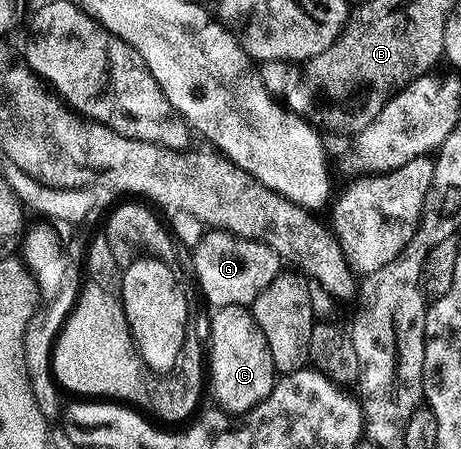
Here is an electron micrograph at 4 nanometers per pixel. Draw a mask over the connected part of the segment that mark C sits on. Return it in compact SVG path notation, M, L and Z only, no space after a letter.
M238 304L237 306L225 306L216 308L211 316L211 344L209 340L209 352L211 348L211 388L215 391L215 400L220 409L228 414L246 414L256 408L263 399L273 390L277 373L273 354L269 354L269 346L265 342L265 334L257 326L255 317L251 314L250 307Z

